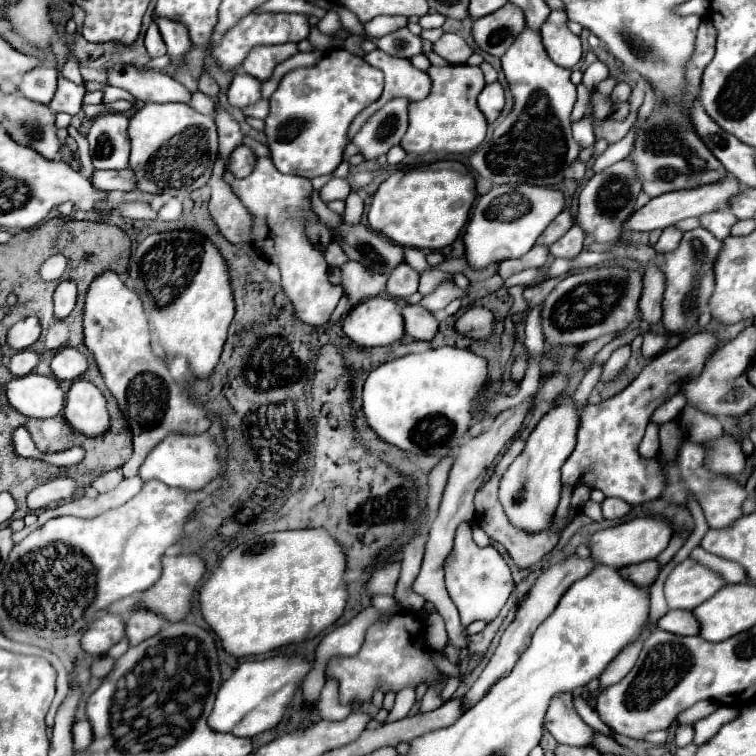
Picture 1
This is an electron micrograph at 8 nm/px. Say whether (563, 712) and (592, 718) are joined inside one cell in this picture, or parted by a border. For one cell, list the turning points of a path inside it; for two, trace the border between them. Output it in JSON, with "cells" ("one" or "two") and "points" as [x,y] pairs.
{"cells":"two","points":[[574,698],[574,709],[577,711],[578,715],[583,719],[583,721],[585,721],[585,723],[592,727],[592,729],[594,729],[596,733]]}

